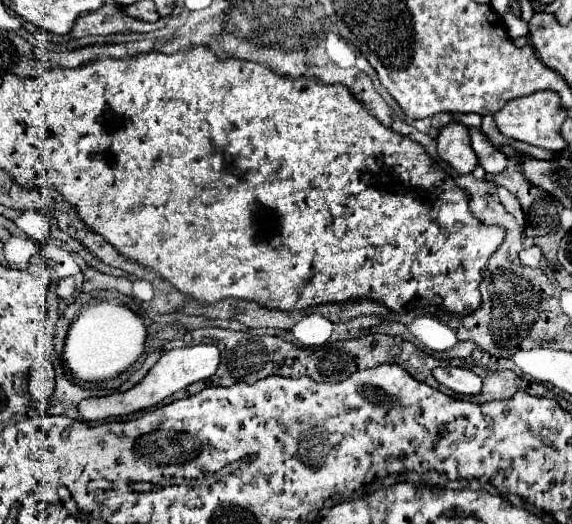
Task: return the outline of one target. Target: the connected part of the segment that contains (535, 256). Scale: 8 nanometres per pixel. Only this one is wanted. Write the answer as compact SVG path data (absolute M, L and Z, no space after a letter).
M531 245L531 247L523 249L519 255L521 255L521 263L529 265L529 267L537 267L539 261L541 261L541 257L543 257L541 247L537 247L537 245Z

